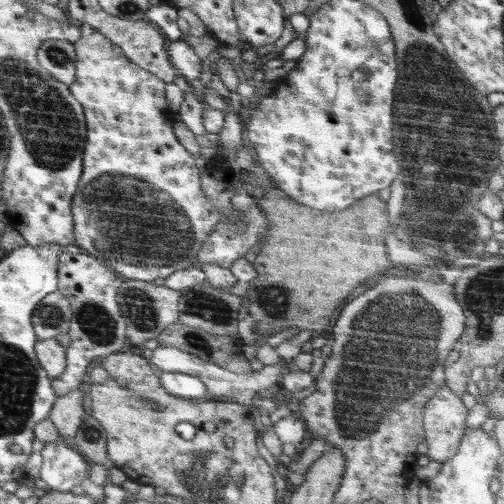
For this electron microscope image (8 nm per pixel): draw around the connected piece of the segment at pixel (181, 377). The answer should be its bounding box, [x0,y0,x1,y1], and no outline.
[159,372,208,400]

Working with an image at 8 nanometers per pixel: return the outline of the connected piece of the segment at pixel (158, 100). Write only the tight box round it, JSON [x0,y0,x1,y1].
[69,24,220,282]

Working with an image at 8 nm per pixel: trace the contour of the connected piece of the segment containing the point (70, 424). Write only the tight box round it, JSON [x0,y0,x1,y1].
[49,389,88,447]

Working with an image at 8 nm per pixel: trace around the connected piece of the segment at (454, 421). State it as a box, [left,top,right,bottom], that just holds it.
[424,387,466,463]

